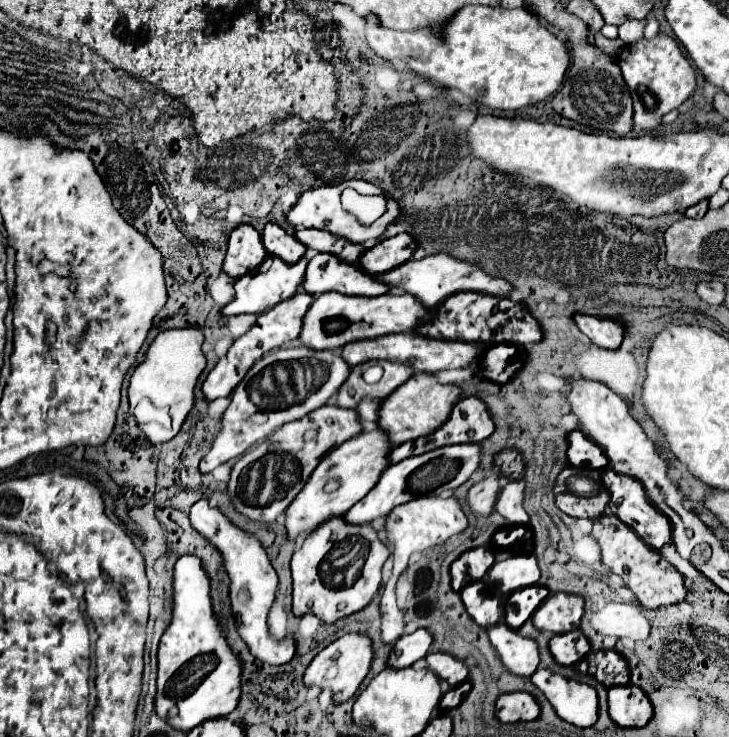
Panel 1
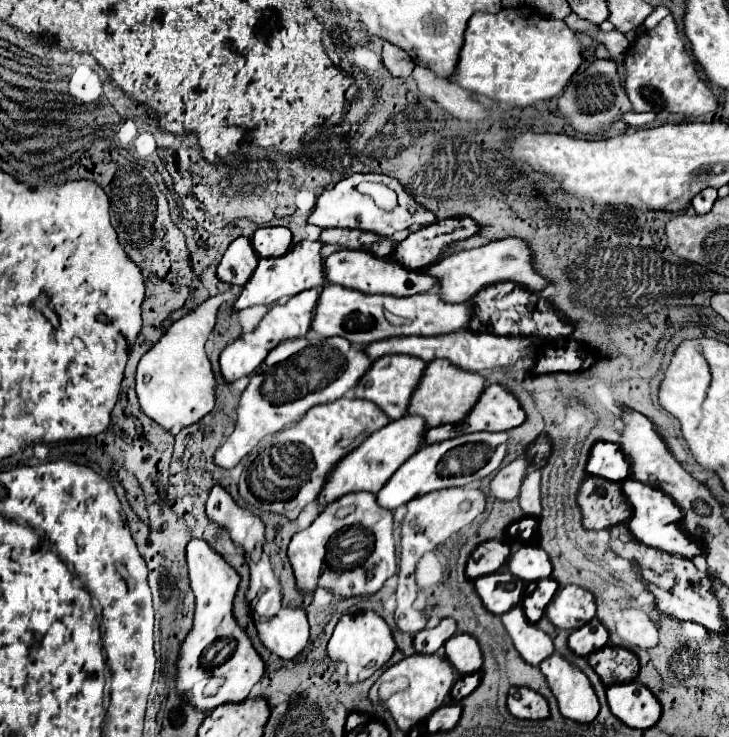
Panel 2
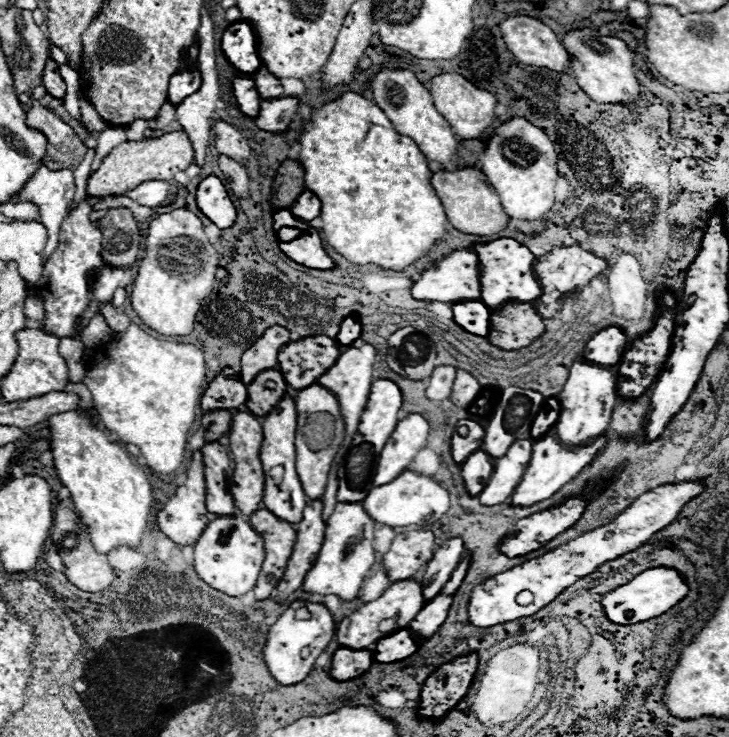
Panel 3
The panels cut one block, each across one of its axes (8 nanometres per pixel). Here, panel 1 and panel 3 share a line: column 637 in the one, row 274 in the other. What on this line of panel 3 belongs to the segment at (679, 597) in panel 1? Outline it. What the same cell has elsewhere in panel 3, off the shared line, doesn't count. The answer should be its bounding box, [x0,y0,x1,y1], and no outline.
[532,244,608,318]

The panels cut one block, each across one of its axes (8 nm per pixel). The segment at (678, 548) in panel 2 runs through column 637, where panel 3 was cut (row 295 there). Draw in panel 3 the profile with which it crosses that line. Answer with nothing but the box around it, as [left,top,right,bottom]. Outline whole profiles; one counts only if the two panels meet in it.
[472,238,540,308]

